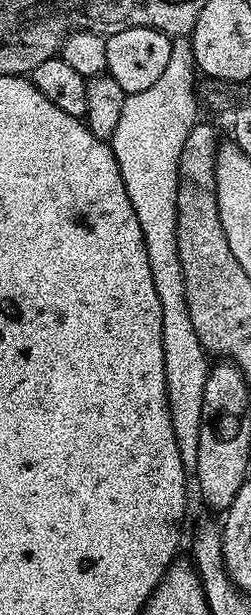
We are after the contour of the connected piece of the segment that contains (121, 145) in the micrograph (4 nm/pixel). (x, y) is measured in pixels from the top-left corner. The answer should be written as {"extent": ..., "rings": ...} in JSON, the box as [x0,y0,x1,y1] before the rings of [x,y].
{"extent":[110,36,210,474],"rings":[[[188,36],[175,37],[170,62],[166,62],[166,70],[162,70],[162,75],[156,79],[154,86],[125,95],[122,114],[118,114],[118,126],[114,126],[110,141],[118,170],[122,174],[122,182],[126,186],[126,194],[130,198],[130,206],[134,206],[134,214],[138,214],[138,226],[142,226],[142,238],[146,242],[146,258],[150,258],[154,290],[158,290],[158,302],[162,302],[166,394],[174,438],[178,442],[178,454],[181,455],[185,472],[189,474],[195,473],[198,462],[202,390],[206,390],[210,367],[209,353],[198,342],[194,324],[190,322],[182,282],[182,266],[178,262],[176,234],[178,158],[182,158],[186,134],[190,134],[190,130],[198,122],[198,101],[194,91],[198,79],[194,71],[195,62],[191,39]]]}

